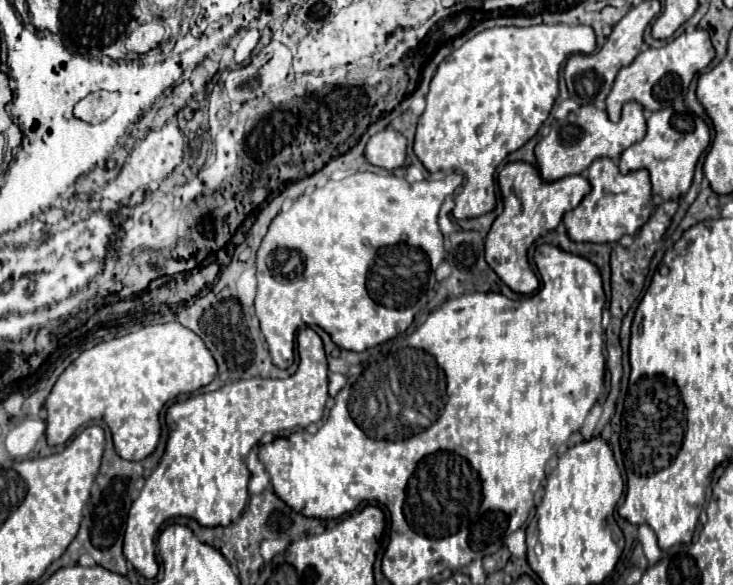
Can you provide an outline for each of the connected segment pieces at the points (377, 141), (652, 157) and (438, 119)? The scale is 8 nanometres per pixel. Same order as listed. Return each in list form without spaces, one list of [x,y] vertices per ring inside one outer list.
[[[384,129],[370,137],[364,155],[372,165],[388,171],[402,167],[406,159],[406,137],[394,129]]]
[[[668,107],[656,113],[650,113],[650,117],[646,119],[644,139],[630,145],[620,155],[618,167],[622,173],[634,171],[634,169],[648,169],[650,181],[652,181],[652,193],[670,201],[686,195],[686,191],[692,185],[696,161],[706,151],[708,145],[710,145],[710,129],[704,123],[704,119],[700,119],[692,111],[676,113],[672,107]]]
[[[532,25],[532,27],[492,27],[468,39],[462,47],[454,49],[436,69],[430,91],[426,95],[426,109],[416,125],[414,153],[422,165],[434,171],[455,171],[466,177],[462,193],[454,197],[452,215],[456,219],[480,217],[490,213],[496,205],[494,173],[504,157],[520,149],[536,135],[548,117],[558,97],[558,71],[560,65],[574,53],[592,53],[596,37],[588,25]]]

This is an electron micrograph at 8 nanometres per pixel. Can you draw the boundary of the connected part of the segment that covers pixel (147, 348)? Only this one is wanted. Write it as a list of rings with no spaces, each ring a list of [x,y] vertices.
[[[164,323],[164,325],[148,325],[136,333],[98,343],[92,349],[86,349],[74,359],[56,379],[50,395],[44,401],[46,409],[46,441],[48,445],[64,445],[76,429],[92,419],[102,419],[110,431],[114,449],[122,459],[142,461],[148,457],[160,439],[160,421],[158,415],[162,407],[176,399],[182,393],[192,393],[204,385],[208,385],[216,375],[216,363],[206,349],[206,345],[180,323]]]

